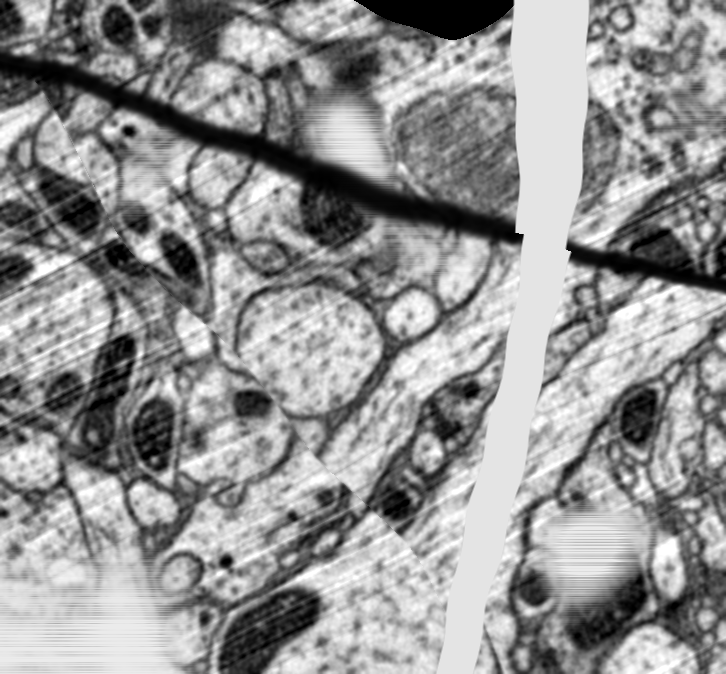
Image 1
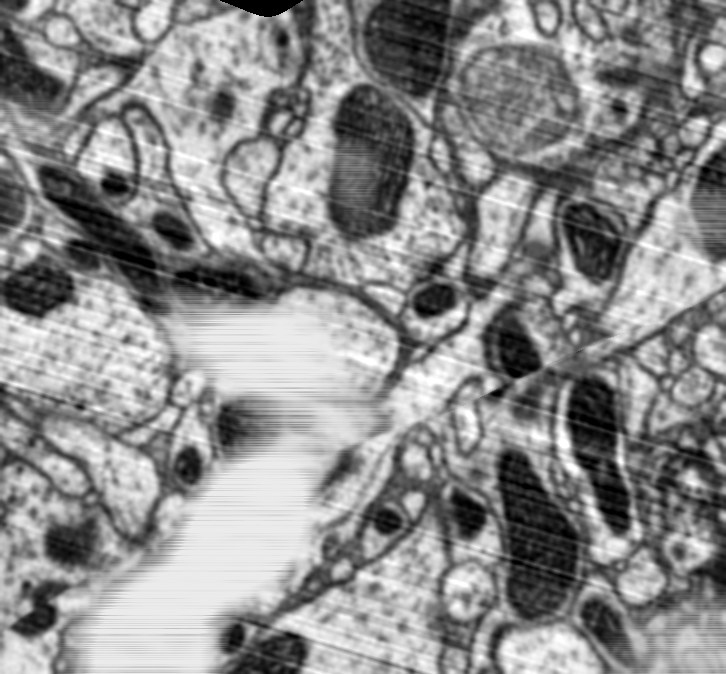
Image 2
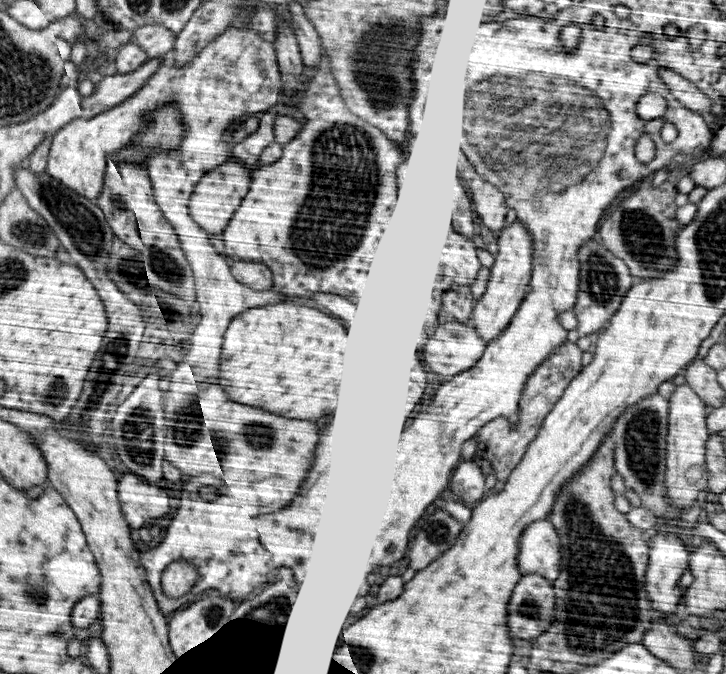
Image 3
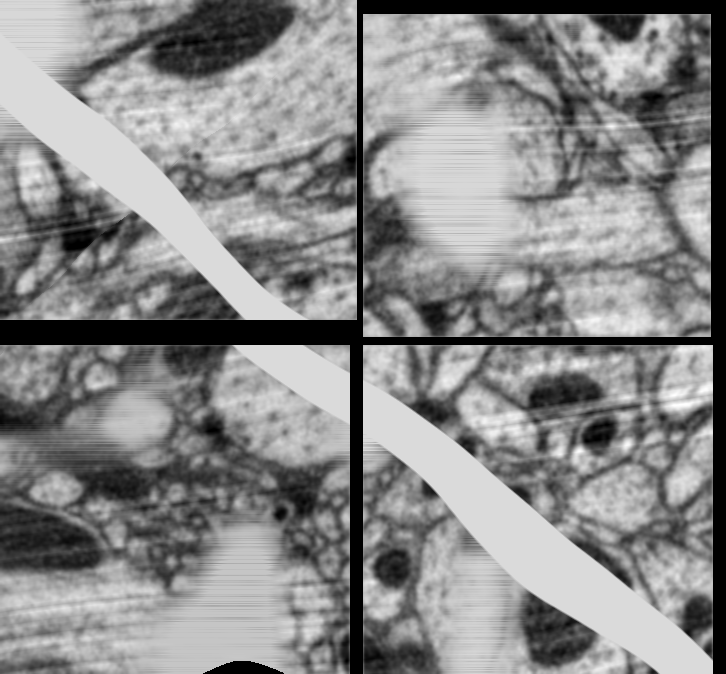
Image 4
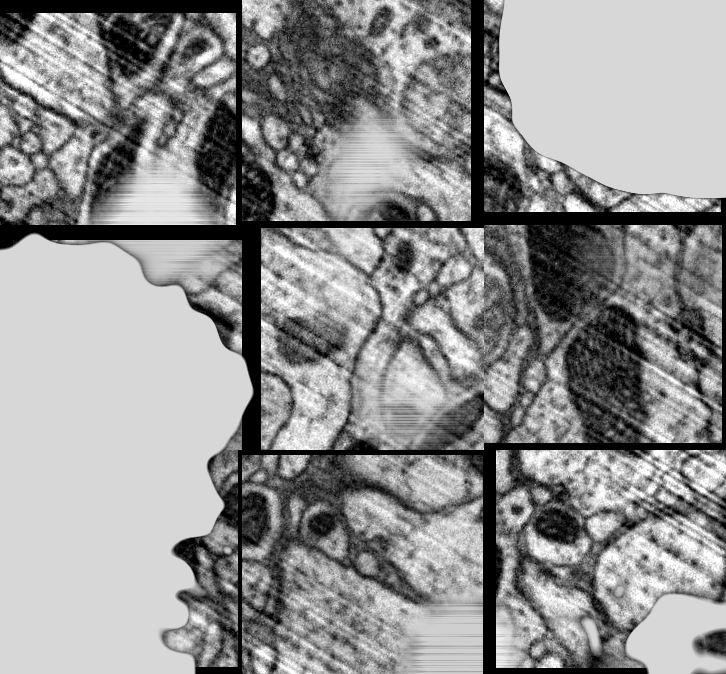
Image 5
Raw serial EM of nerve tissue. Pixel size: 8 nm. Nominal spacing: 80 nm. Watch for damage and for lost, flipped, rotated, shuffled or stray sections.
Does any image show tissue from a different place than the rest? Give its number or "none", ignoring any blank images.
4

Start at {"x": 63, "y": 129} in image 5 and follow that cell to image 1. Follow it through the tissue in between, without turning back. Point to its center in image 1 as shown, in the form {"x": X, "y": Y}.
{"x": 716, "y": 373}

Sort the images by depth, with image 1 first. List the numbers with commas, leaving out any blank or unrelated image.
1, 3, 2, 5

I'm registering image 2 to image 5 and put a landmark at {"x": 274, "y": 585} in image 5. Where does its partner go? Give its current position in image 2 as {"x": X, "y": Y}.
{"x": 435, "y": 588}

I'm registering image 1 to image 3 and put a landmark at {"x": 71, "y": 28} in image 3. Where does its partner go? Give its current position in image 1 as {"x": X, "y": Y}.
{"x": 41, "y": 48}

